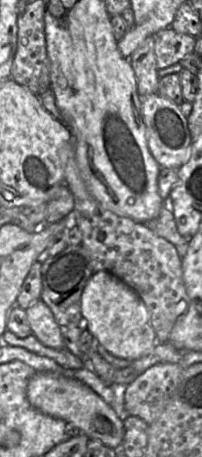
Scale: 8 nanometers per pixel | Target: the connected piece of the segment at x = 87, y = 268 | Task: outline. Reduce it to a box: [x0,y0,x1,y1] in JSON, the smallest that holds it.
[41,245,93,327]

